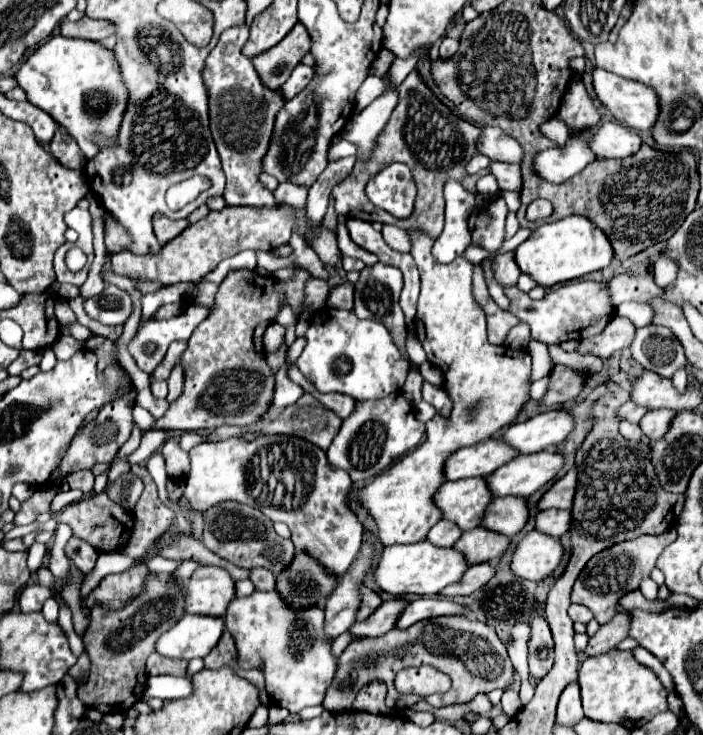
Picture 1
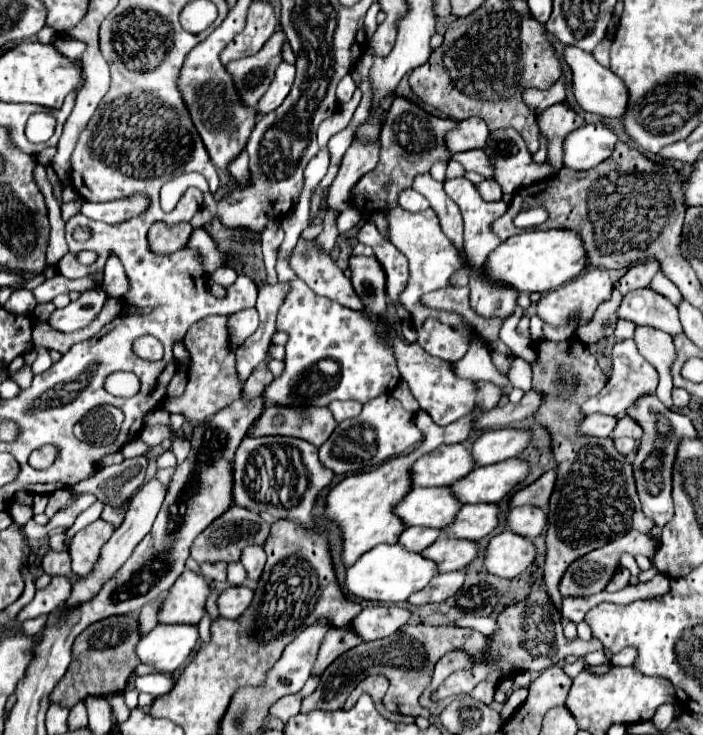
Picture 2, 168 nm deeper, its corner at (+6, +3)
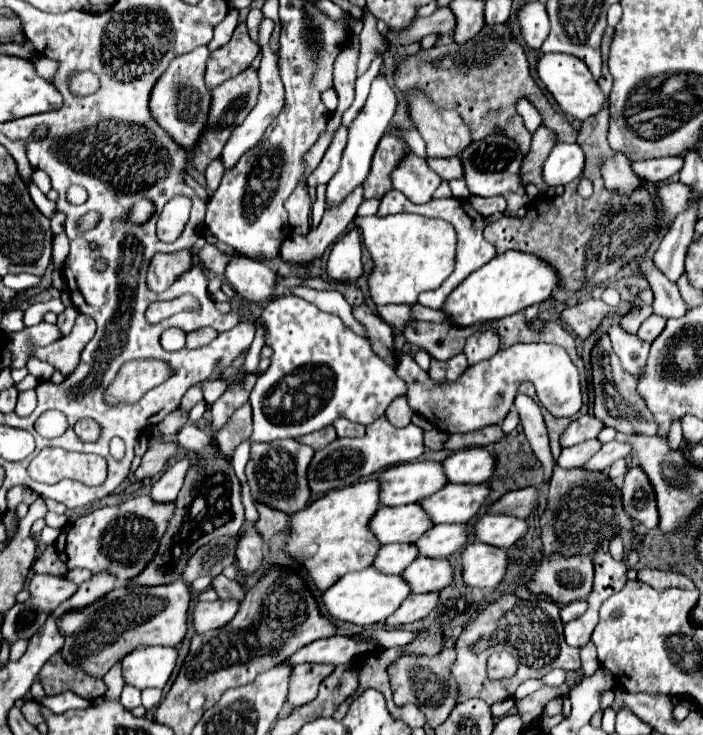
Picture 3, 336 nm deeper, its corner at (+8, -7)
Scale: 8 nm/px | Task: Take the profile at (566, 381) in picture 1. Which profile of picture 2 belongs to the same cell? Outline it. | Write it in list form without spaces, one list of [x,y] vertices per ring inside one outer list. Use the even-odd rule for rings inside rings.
[[[530,390],[524,394],[524,398],[518,404],[506,404],[506,406],[496,406],[488,412],[482,412],[474,418],[474,430],[494,430],[494,428],[506,428],[514,422],[520,422],[538,410],[542,402],[542,394],[536,390]]]

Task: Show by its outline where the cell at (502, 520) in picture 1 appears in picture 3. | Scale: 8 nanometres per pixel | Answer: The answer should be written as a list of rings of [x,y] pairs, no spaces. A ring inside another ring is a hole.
[[[436,524],[418,542],[420,554],[428,558],[448,558],[450,554],[462,550],[468,542],[466,524]]]

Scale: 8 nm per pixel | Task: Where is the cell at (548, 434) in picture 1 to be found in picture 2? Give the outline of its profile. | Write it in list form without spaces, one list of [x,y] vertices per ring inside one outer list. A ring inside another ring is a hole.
[[[514,428],[488,430],[472,442],[470,452],[476,466],[488,466],[518,456],[528,442],[530,434],[526,430],[514,430]]]

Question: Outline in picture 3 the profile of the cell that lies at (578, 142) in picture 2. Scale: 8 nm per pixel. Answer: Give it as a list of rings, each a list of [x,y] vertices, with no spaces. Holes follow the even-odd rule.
[[[556,144],[550,152],[542,176],[544,180],[554,186],[566,186],[572,180],[582,176],[584,170],[584,152],[578,144]]]

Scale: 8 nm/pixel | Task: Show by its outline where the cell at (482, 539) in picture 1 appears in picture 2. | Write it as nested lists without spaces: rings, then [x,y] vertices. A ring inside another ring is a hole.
[[[438,538],[430,548],[422,552],[424,558],[430,558],[432,562],[438,562],[438,572],[454,572],[464,570],[478,552],[478,544],[470,540],[456,540],[456,538]]]

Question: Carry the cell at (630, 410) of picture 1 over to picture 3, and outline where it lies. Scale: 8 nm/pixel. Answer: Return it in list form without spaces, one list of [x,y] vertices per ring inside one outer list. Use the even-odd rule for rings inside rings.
[[[592,438],[592,440],[586,440],[586,442],[580,442],[576,446],[570,446],[570,448],[564,448],[560,458],[558,458],[558,464],[562,468],[578,468],[578,466],[584,466],[598,450],[600,450],[602,442],[598,438]]]

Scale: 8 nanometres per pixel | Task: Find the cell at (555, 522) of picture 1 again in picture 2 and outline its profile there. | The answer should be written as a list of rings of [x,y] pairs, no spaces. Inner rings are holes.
[[[536,506],[510,508],[504,514],[504,520],[510,532],[520,534],[524,538],[534,538],[546,528],[546,512],[542,512]]]

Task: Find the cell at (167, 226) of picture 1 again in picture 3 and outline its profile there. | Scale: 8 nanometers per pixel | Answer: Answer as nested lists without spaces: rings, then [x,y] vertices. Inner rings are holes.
[[[184,248],[178,252],[160,252],[154,254],[148,266],[148,286],[156,292],[162,292],[180,276],[180,272],[188,270],[188,264],[192,262],[192,248]]]

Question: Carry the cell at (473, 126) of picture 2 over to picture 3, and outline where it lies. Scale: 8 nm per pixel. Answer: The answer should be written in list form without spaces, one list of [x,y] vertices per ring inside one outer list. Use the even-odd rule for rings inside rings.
[[[420,90],[410,92],[406,98],[412,108],[410,118],[418,126],[430,158],[460,156],[472,144],[470,128],[464,124],[460,114],[436,108]]]

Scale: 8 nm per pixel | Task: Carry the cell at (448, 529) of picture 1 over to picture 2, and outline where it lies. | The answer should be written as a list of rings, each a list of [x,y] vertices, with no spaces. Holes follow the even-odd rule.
[[[412,526],[412,528],[406,528],[406,530],[400,534],[398,544],[404,546],[406,550],[422,552],[422,550],[426,550],[430,544],[434,544],[434,542],[438,540],[438,532],[440,532],[440,530],[434,530],[434,528]]]

